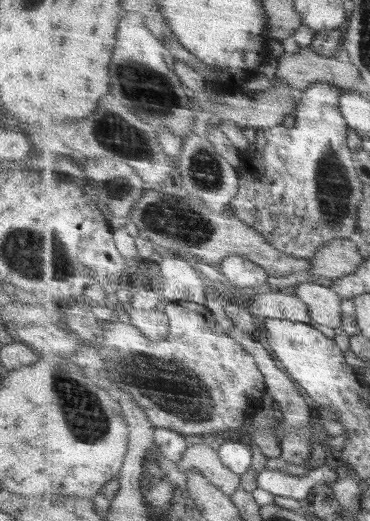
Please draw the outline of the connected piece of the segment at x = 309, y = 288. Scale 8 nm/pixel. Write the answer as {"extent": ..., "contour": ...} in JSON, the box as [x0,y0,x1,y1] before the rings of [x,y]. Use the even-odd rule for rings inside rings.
{"extent":[296,283,344,328],"contour":[[[303,283],[296,289],[299,298],[307,303],[312,316],[312,324],[323,324],[330,328],[344,325],[344,298],[332,287],[316,283]]]}

